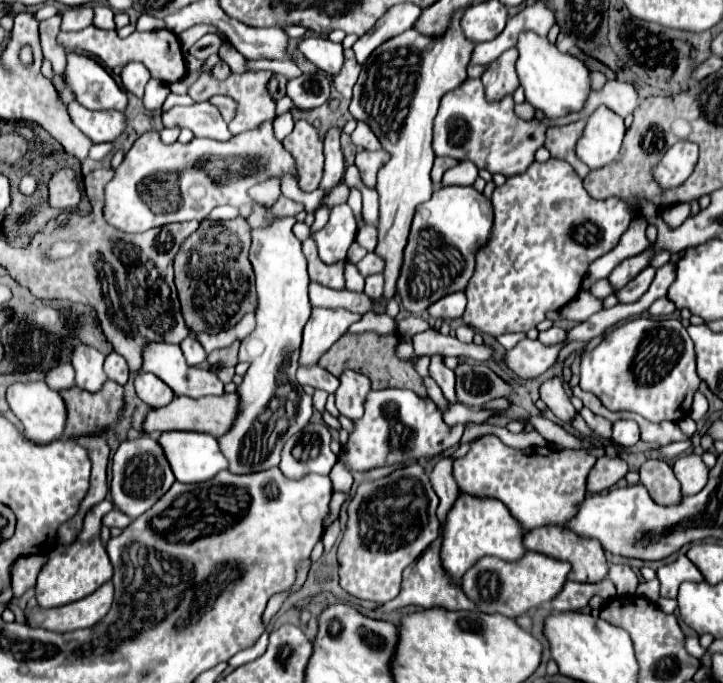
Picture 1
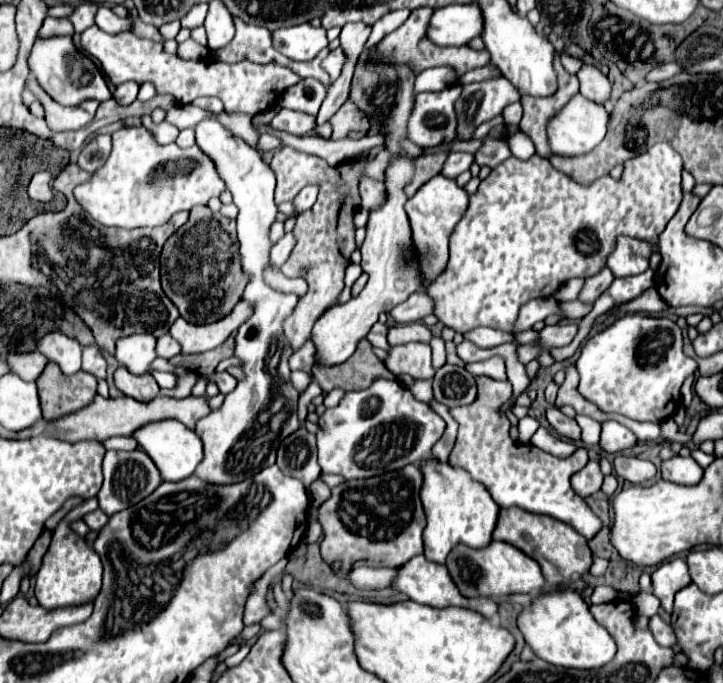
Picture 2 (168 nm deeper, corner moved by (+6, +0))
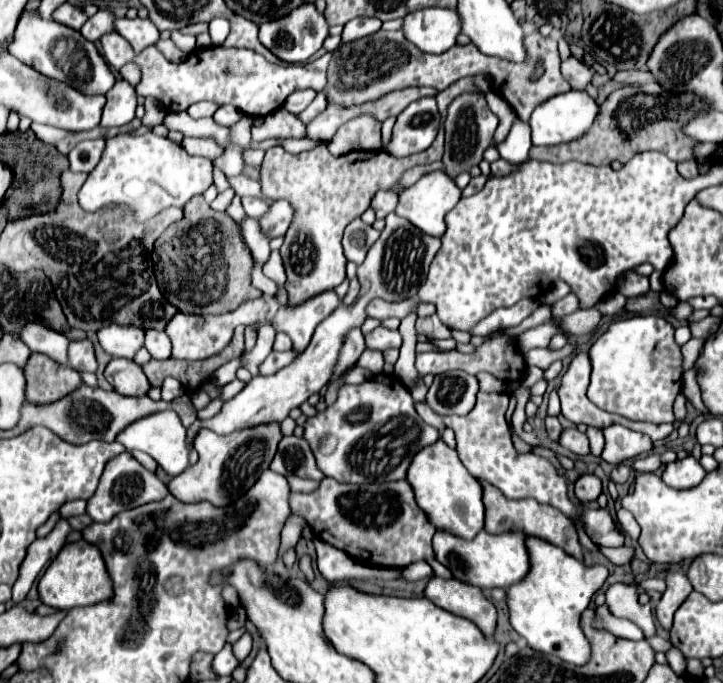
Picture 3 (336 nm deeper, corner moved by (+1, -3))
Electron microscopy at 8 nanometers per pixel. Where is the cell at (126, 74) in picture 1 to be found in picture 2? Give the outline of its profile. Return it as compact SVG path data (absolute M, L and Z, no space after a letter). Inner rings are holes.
M126 81L126 83L118 85L116 91L114 91L114 97L116 97L122 105L132 103L132 101L136 99L136 95L138 95L138 83L136 83L136 81Z

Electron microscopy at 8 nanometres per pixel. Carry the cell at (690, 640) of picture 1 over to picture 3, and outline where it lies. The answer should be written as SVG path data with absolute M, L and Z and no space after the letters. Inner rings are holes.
M611 584L605 590L605 604L609 612L617 618L627 618L635 622L643 634L649 638L655 634L655 618L651 612L651 604L639 604L637 590L629 584Z

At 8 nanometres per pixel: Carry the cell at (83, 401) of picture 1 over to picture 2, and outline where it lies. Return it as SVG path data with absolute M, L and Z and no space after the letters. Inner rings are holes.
M48 363L48 371L36 381L40 389L40 403L44 419L54 421L88 407L98 395L98 379L84 371L64 375L56 363Z

